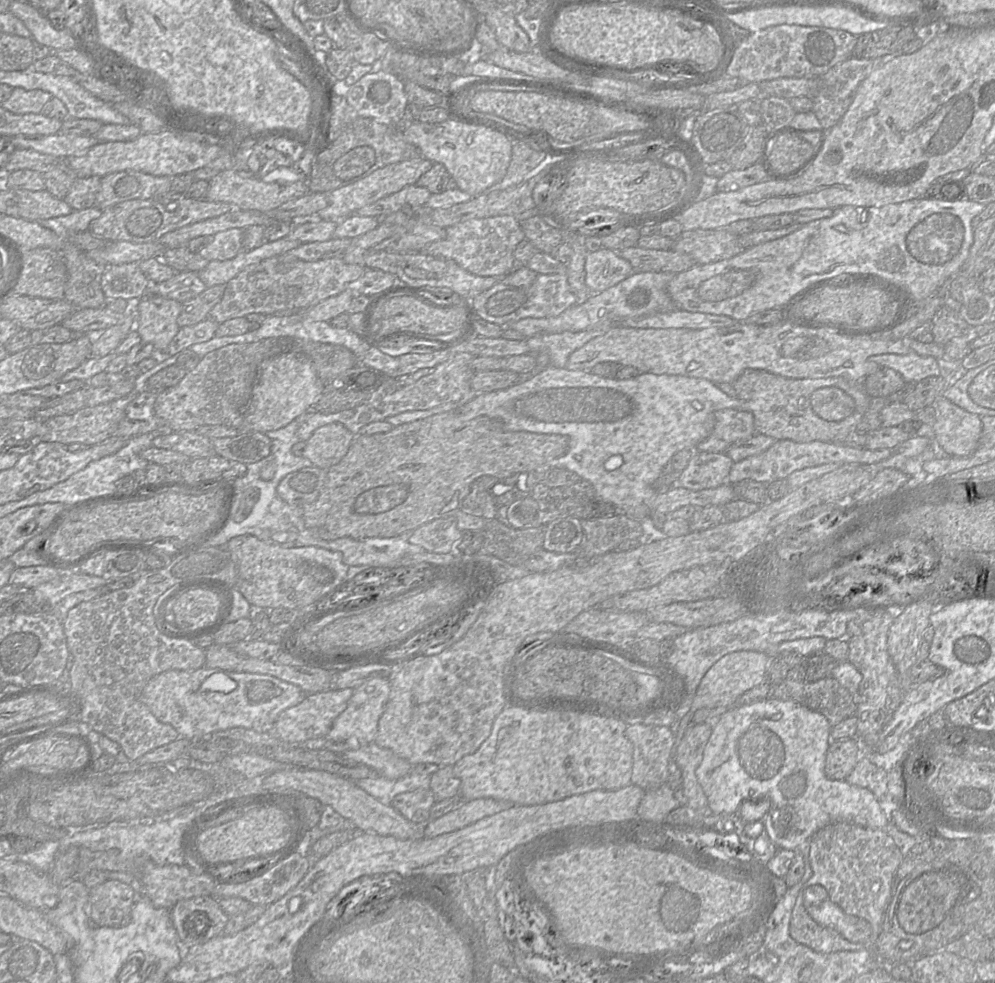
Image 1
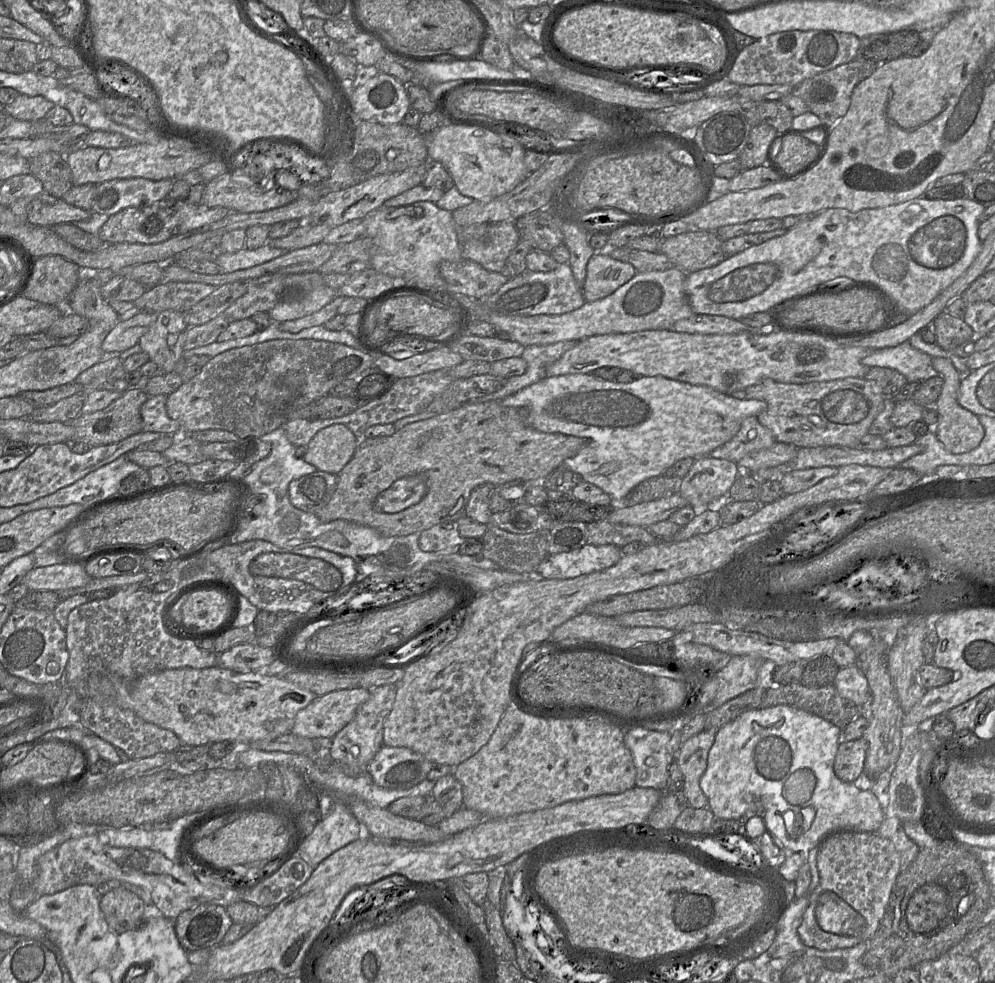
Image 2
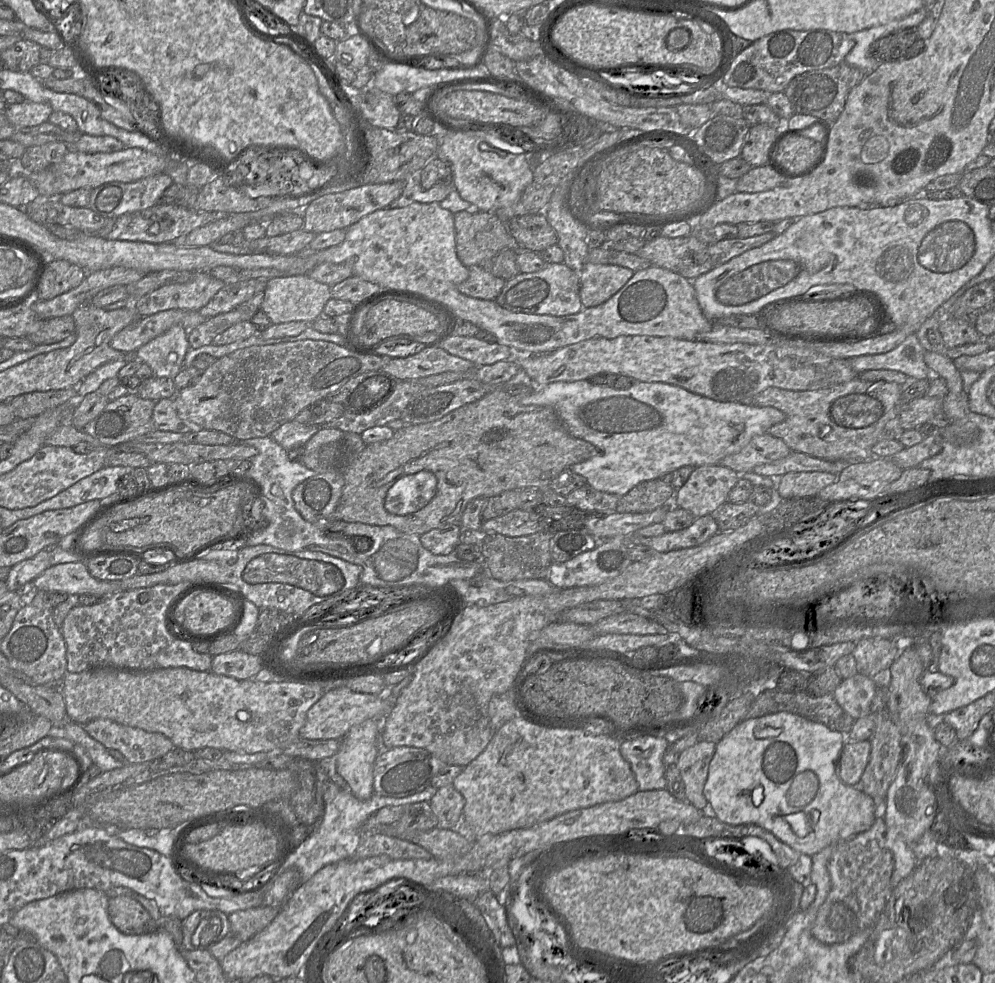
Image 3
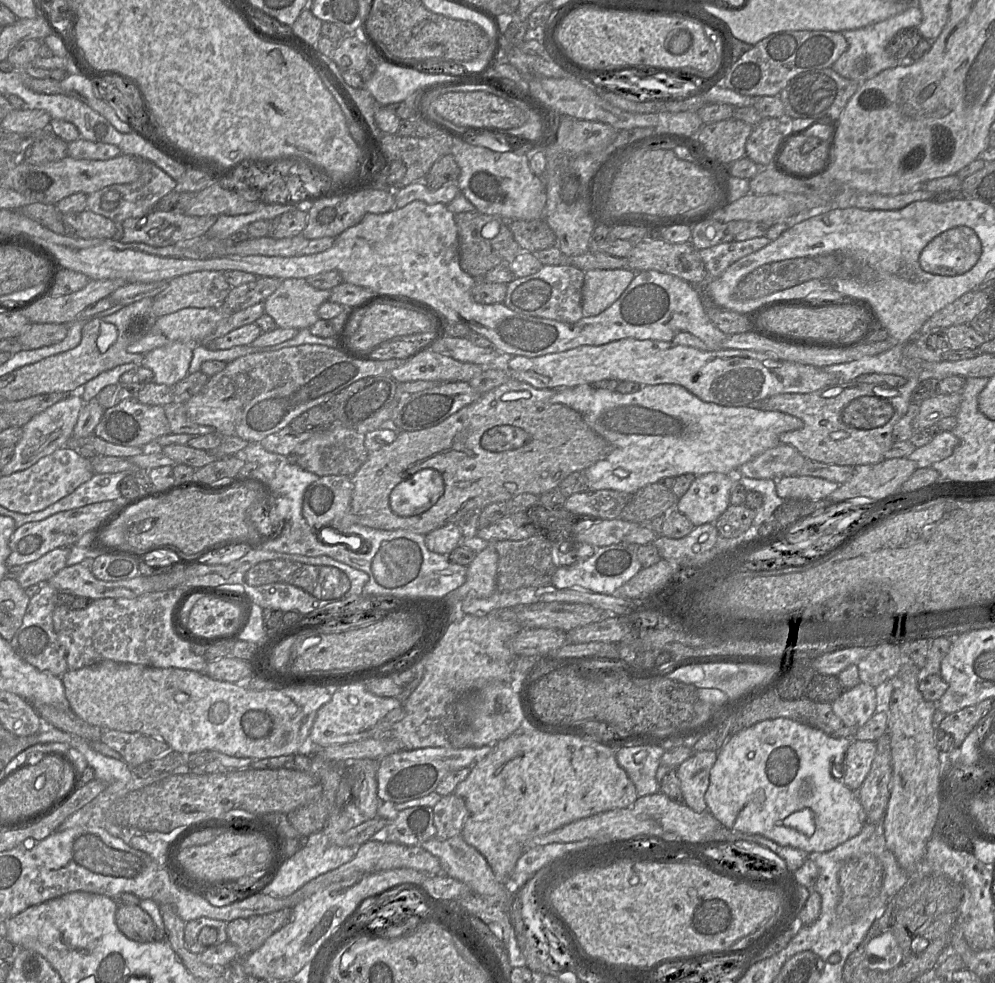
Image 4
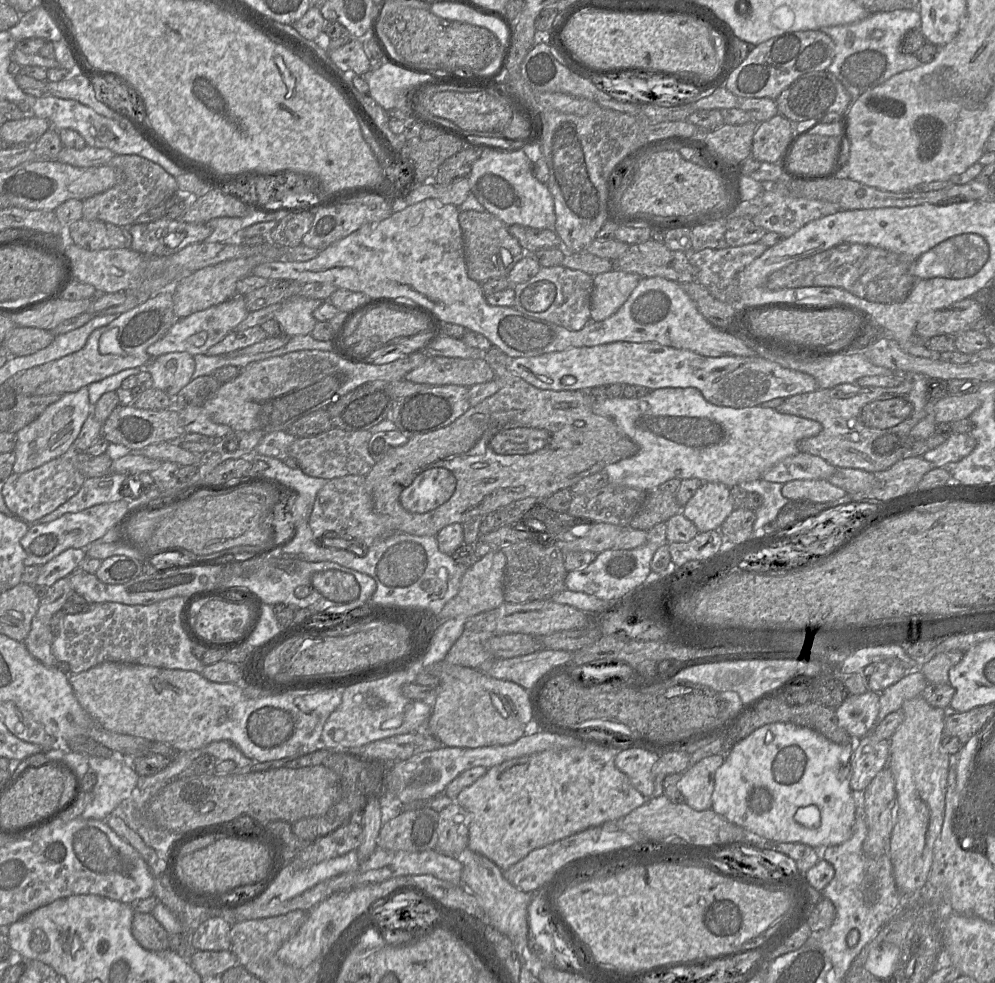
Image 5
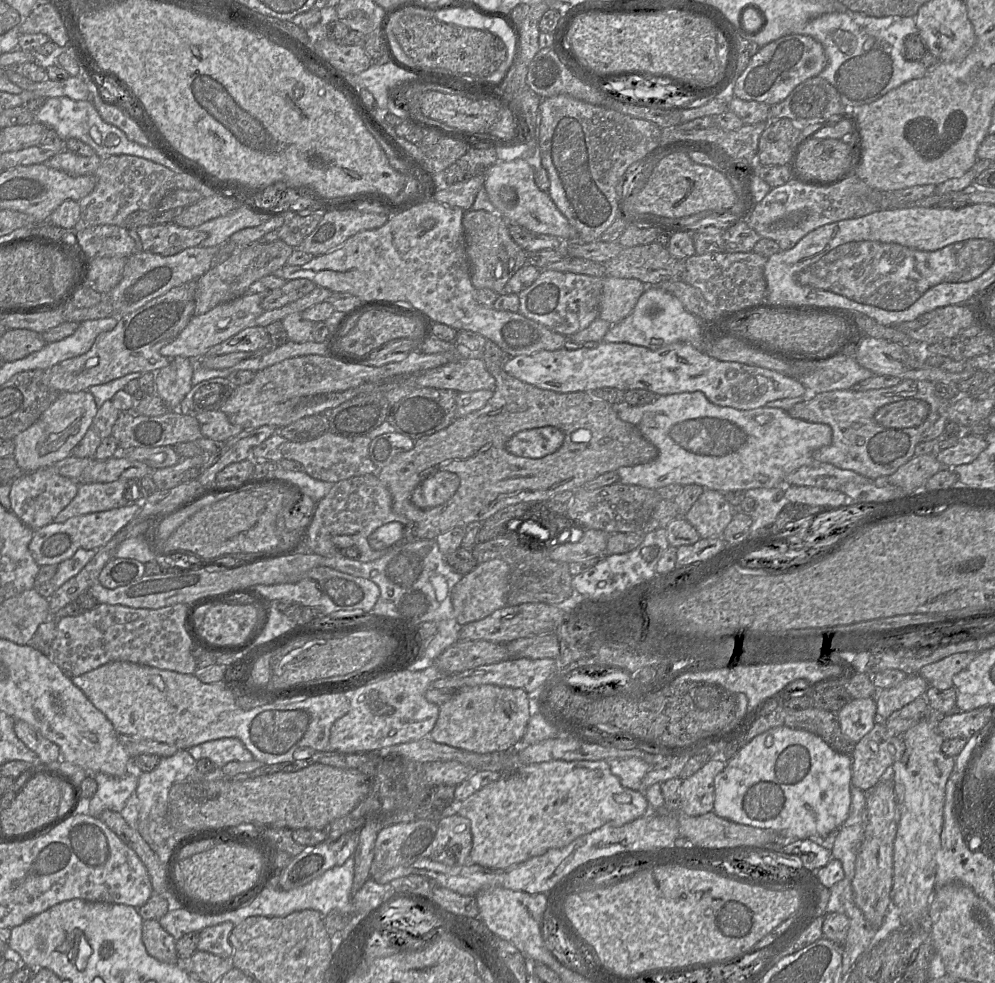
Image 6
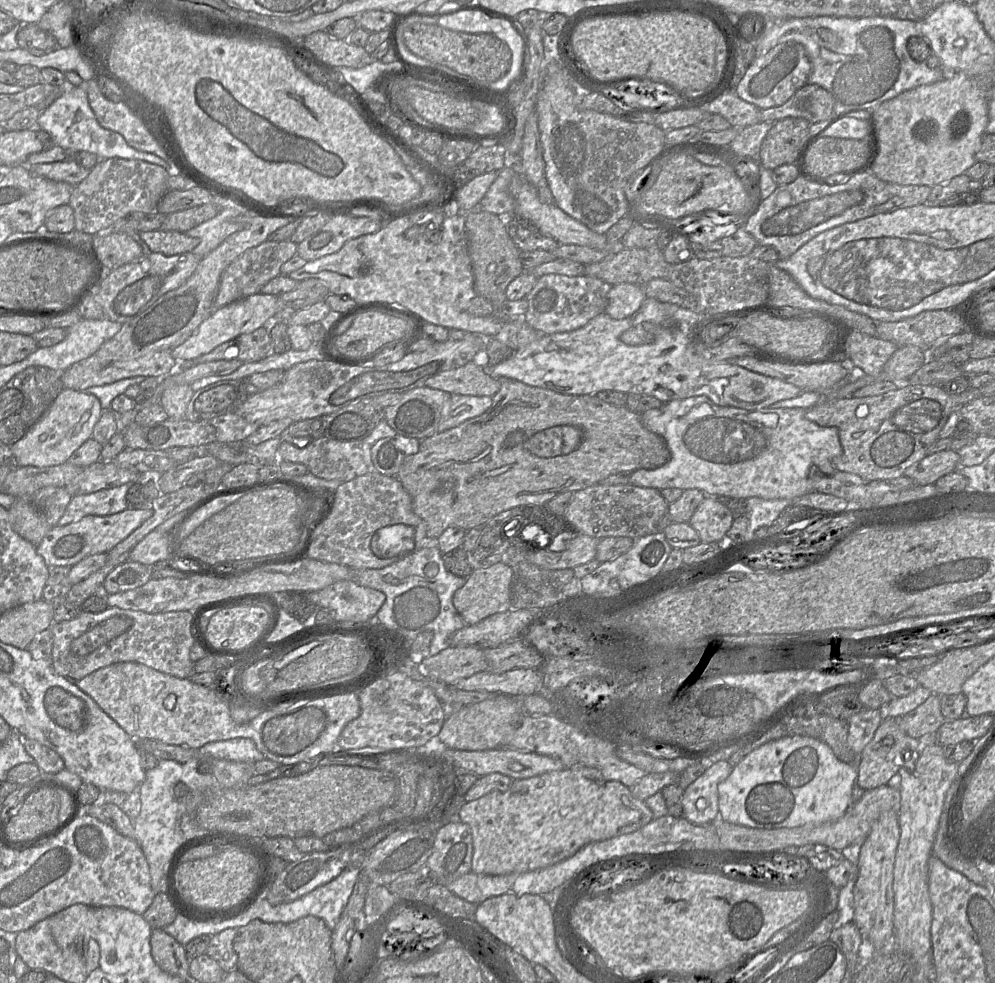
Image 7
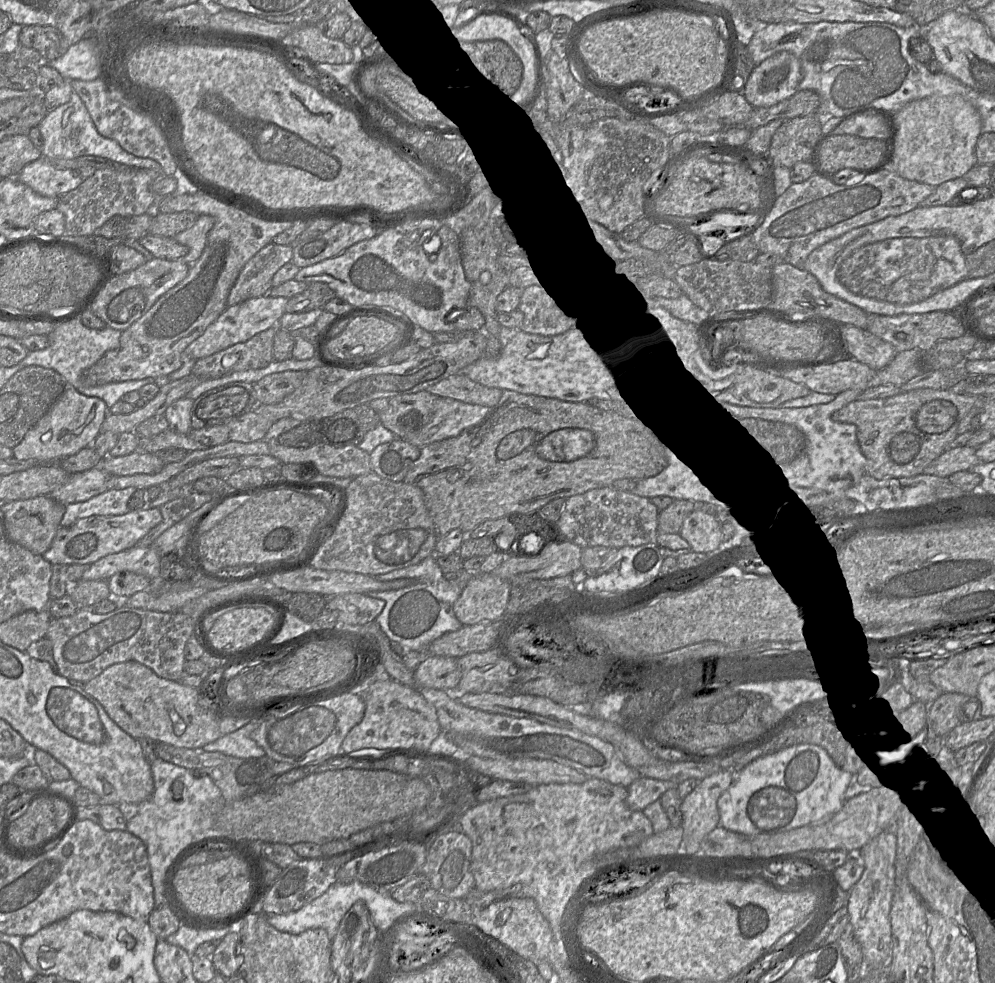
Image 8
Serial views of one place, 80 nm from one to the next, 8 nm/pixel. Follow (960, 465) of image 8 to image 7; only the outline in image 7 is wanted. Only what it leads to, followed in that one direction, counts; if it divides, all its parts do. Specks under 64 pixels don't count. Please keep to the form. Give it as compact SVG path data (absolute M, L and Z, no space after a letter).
M948 449L927 455L908 467L904 476L922 485L934 484L940 477L959 468L958 452Z

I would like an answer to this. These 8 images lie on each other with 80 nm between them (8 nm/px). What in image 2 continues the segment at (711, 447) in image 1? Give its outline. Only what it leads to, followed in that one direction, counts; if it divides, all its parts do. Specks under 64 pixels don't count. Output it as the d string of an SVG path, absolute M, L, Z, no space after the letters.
M749 416L743 420L737 434L714 449L710 456L737 463L746 455L767 449L775 442L772 432L758 421L757 416Z

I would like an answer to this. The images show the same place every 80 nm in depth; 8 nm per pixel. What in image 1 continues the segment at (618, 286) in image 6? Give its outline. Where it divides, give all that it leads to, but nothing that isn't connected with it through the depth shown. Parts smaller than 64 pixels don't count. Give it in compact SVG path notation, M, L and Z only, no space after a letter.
M611 249L589 252L586 258L585 278L591 295L615 286L632 273L632 265Z

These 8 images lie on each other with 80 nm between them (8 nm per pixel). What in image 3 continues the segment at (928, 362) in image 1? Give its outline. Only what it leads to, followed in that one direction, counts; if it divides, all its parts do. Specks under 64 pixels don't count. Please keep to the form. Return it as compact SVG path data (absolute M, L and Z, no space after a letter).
M910 334L888 352L850 358L850 365L857 373L886 369L902 372L916 380L934 380L940 376L936 372L929 371L925 363L925 352L915 334Z

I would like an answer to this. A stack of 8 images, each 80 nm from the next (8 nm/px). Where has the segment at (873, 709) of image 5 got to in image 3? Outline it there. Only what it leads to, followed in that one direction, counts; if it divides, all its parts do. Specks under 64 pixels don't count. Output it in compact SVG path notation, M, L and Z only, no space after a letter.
M859 673L842 680L833 692L838 705L854 720L870 714L876 694L877 683L874 678Z

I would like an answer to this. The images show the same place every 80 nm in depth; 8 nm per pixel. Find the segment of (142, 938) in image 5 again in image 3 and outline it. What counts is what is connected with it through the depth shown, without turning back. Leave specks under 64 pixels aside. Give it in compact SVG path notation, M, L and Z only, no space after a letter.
M120 895L109 899L108 915L112 924L127 935L140 935L160 929L149 912L134 898Z

